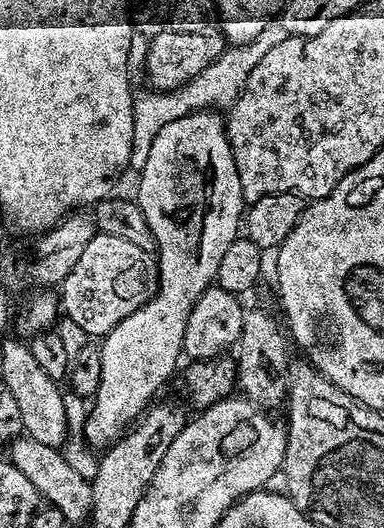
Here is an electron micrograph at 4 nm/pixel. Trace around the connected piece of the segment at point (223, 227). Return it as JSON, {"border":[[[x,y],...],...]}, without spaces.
{"border":[[[211,109],[197,110],[194,114],[187,114],[166,124],[166,128],[154,136],[150,144],[150,156],[146,156],[146,164],[138,172],[140,191],[134,194],[134,198],[140,203],[146,224],[150,224],[150,232],[154,232],[155,253],[160,267],[160,289],[147,304],[126,316],[126,320],[119,322],[110,333],[103,335],[99,343],[102,380],[91,403],[92,415],[84,422],[84,438],[92,446],[111,446],[129,429],[133,420],[143,415],[155,399],[152,397],[175,372],[176,361],[182,358],[182,336],[186,332],[190,308],[194,308],[198,296],[202,296],[202,292],[215,283],[222,255],[241,233],[246,203],[242,196],[242,184],[238,180],[238,168],[234,164],[234,152],[228,143],[225,119],[216,114],[219,113]]]}

